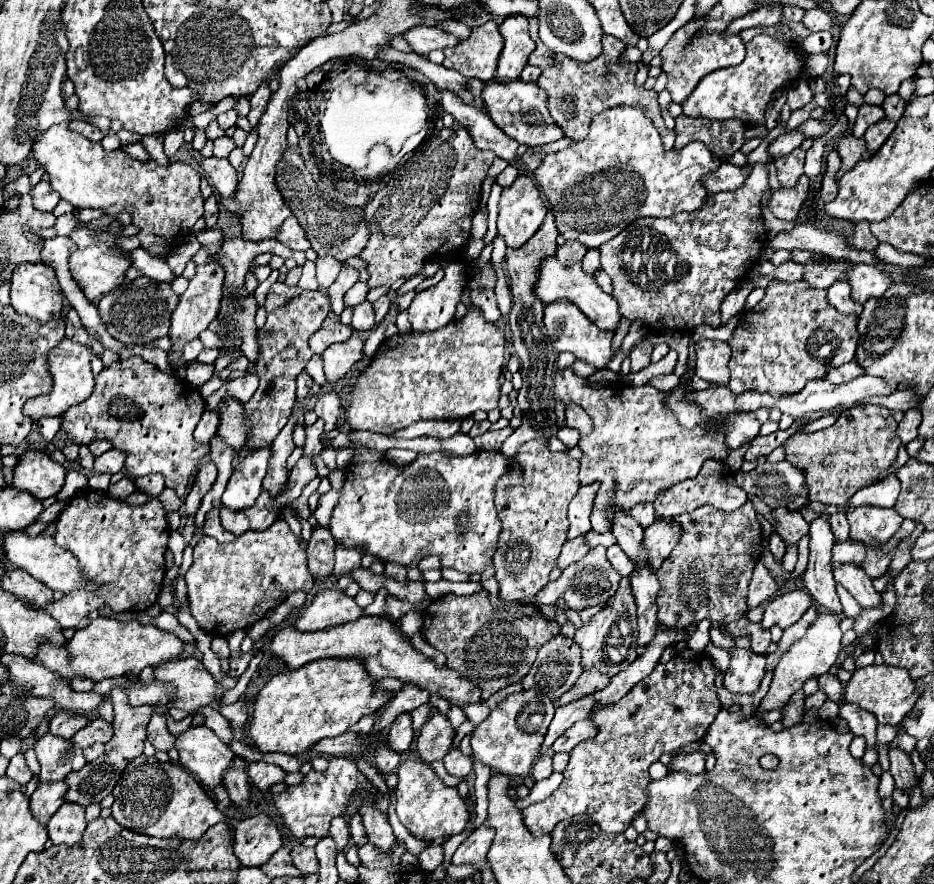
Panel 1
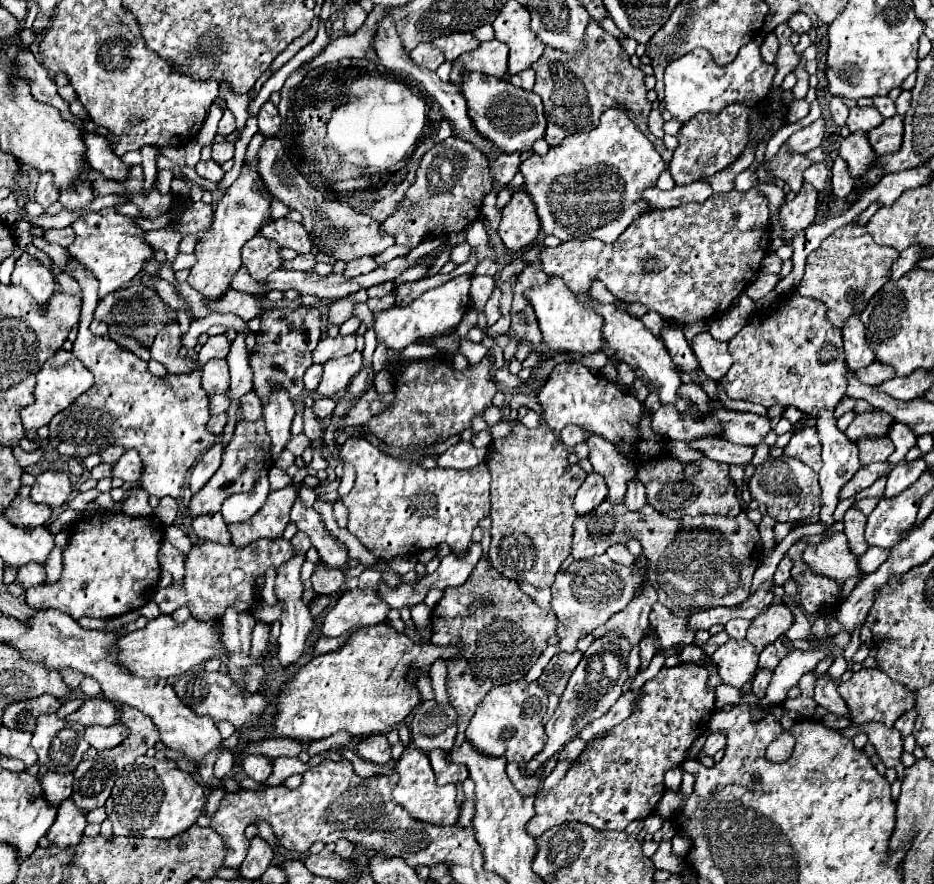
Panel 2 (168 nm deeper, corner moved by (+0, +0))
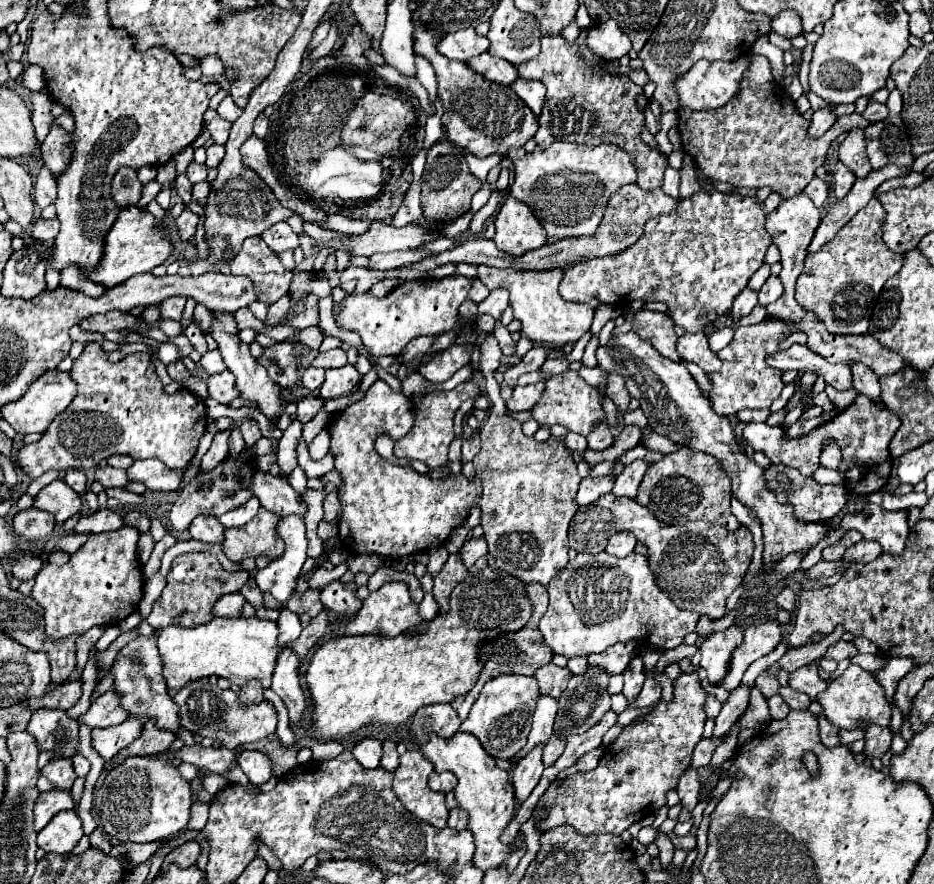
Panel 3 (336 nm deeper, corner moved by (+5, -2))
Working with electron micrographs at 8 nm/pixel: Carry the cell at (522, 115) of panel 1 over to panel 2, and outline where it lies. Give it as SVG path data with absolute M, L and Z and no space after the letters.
M461 73L463 81L459 85L461 93L465 93L465 101L469 105L469 117L473 117L473 125L477 125L477 133L481 137L489 137L499 153L523 153L529 151L537 139L545 135L545 115L541 97L513 87L505 79L489 77L483 73Z

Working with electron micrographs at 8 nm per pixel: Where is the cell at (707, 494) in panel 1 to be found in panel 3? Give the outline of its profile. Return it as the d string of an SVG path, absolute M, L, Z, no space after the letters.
M684 449L664 455L662 461L656 461L648 467L640 483L636 501L640 505L646 505L656 519L668 525L702 519L716 521L728 531L736 531L736 527L740 527L740 521L730 511L730 485L730 477L712 455Z

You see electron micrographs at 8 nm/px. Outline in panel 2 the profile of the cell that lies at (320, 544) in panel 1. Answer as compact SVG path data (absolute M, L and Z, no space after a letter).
M319 567L311 577L313 589L319 595L329 595L329 597L343 591L343 581L345 581L343 571L341 569L331 569L331 567Z

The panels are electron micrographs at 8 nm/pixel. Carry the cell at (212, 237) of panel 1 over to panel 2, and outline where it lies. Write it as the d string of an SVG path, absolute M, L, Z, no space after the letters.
M243 163L239 179L225 191L225 195L217 201L213 225L199 235L195 245L197 263L193 265L187 283L203 295L221 297L229 289L229 281L235 271L241 267L241 247L265 225L271 221L271 193L265 191L261 177L255 169Z

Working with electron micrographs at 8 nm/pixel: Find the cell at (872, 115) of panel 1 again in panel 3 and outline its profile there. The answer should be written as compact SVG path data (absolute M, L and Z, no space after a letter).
M762 55L750 57L748 75L740 95L716 111L680 111L678 131L684 151L692 155L700 171L712 182L726 182L736 187L770 187L784 199L804 191L814 171L824 163L830 141L848 129L866 129L870 123L858 115L842 115L820 139L808 139L810 121L794 115L794 103L784 87L774 85L770 63Z

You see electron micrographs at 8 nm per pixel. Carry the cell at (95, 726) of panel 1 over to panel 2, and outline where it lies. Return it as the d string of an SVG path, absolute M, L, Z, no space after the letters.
M121 723L111 725L111 727L87 727L85 729L87 743L97 751L113 749L121 741L125 741L125 737L127 737L127 727Z

